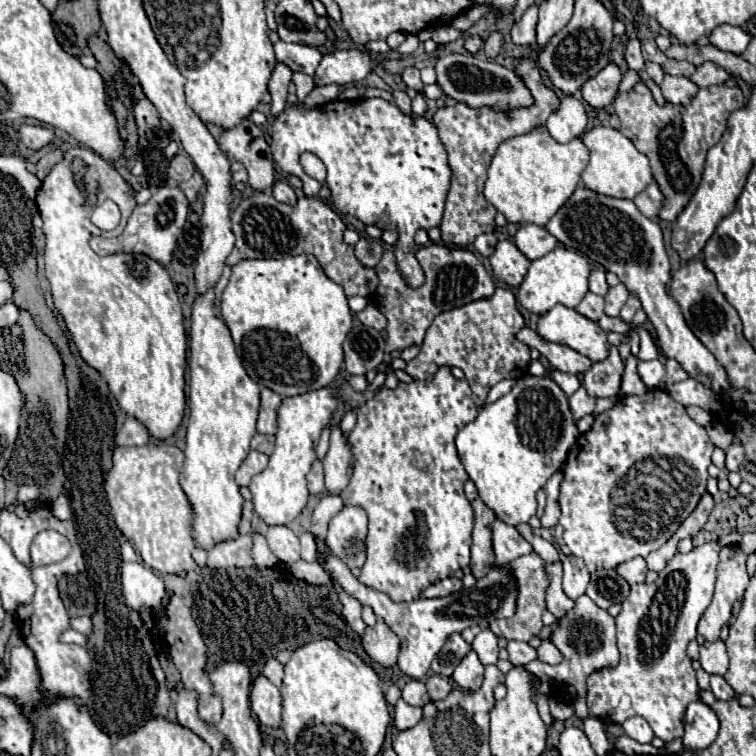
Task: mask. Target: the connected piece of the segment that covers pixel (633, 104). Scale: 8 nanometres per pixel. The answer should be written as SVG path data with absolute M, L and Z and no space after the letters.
M639 81L631 91L617 95L613 109L621 119L621 133L643 155L647 155L653 179L661 187L663 207L659 211L659 217L663 221L673 223L677 215L687 207L689 199L699 187L709 147L713 147L721 139L731 111L741 109L743 105L745 99L741 89L727 85L713 85L707 89L699 89L697 97L689 105L667 103L665 107L659 107L643 81Z

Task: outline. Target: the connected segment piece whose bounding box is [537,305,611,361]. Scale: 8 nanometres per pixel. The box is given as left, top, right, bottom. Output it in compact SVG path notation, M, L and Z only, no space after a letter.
M555 305L551 311L547 311L537 323L537 333L547 341L579 351L591 361L603 361L611 347L607 333L595 321L565 305Z

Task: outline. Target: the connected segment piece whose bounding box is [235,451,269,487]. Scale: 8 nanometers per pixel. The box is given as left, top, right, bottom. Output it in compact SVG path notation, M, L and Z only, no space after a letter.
M251 451L251 453L247 455L247 459L241 463L241 467L239 467L237 475L235 475L237 483L243 485L243 487L247 487L249 481L251 481L251 477L257 475L257 473L261 473L261 471L267 467L267 461L269 461L269 457L267 457L265 453Z

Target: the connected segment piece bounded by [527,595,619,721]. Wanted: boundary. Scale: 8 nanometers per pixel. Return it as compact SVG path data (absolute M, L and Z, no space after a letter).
M581 595L575 601L575 607L557 621L557 629L551 633L549 639L563 655L563 661L555 667L527 667L529 673L533 673L537 679L541 681L549 681L553 685L573 685L577 689L579 699L573 703L575 709L575 717L577 719L585 719L587 717L587 705L585 705L585 695L587 695L587 687L585 687L585 679L593 673L593 671L603 671L609 667L617 665L619 659L619 649L617 649L617 637L615 637L615 619L601 607L597 607L587 595Z

